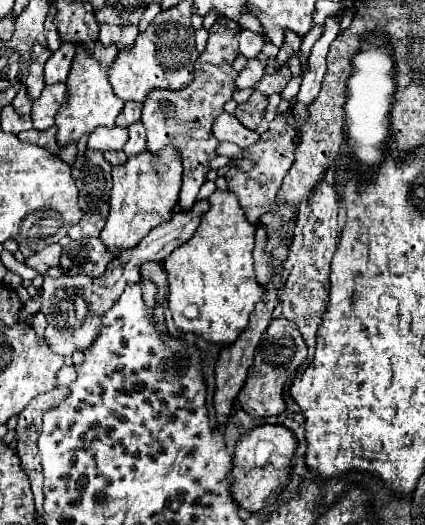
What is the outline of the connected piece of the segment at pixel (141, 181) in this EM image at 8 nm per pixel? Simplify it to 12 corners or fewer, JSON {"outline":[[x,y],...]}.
{"outline":[[171,147],[113,167],[99,235],[113,257],[171,219],[181,159]]}

